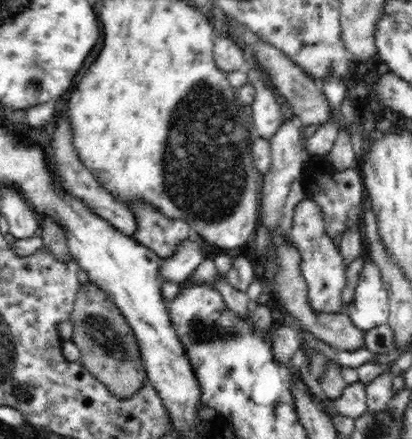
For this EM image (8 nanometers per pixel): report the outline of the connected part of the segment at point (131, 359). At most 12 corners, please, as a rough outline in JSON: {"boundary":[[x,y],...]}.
{"boundary":[[94,282],[80,285],[70,340],[118,399],[147,382],[138,340]]}

